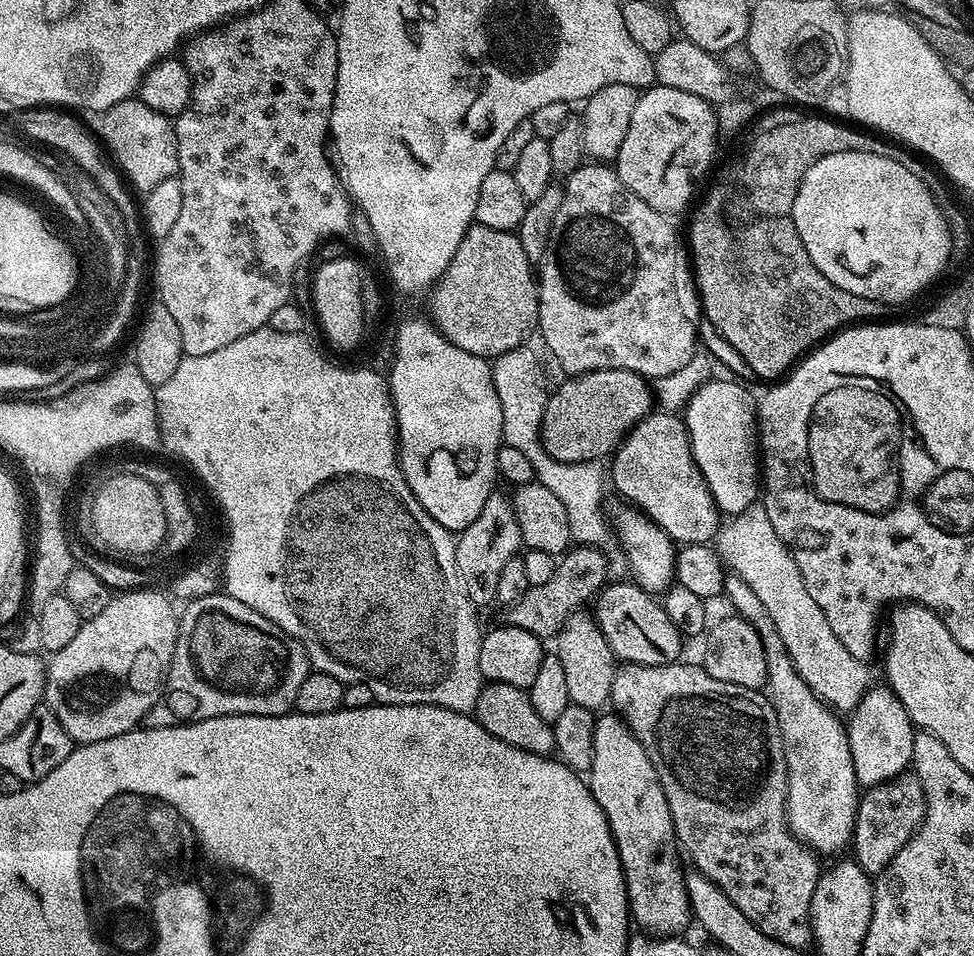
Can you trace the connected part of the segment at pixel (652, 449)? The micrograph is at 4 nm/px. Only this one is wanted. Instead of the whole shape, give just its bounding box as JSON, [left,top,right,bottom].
[610,410,722,545]

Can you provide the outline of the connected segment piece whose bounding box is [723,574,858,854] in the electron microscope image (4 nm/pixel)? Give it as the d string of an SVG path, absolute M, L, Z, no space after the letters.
M728 574L724 578L723 595L732 603L731 611L758 630L766 654L766 692L778 718L788 771L788 805L784 807L788 830L799 843L817 854L840 852L843 848L845 851L852 843L858 803L858 785L845 725L837 713L806 686L792 665L774 626L774 618L770 618L766 606L762 606L758 594L754 594L740 576Z

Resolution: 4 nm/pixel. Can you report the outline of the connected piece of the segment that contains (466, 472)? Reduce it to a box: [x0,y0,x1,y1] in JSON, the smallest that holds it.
[386,319,504,534]

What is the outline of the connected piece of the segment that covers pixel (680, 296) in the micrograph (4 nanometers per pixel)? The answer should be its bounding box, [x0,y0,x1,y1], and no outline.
[538,162,702,378]

